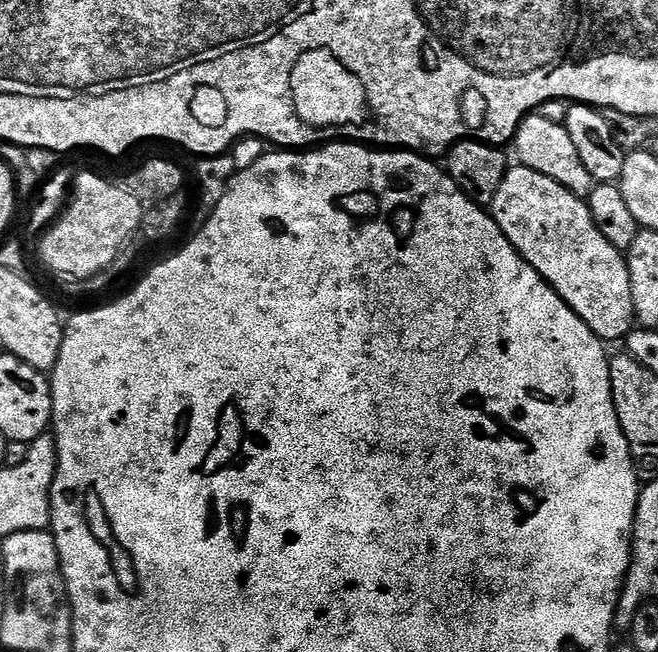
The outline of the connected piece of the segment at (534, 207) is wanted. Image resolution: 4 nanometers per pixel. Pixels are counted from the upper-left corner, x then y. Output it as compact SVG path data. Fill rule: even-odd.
M512 166L502 178L498 194L494 194L490 215L502 234L506 234L506 238L522 254L522 258L530 262L538 274L542 274L545 282L571 306L582 322L586 322L586 326L590 326L597 338L605 342L623 341L637 327L634 294L630 290L630 270L625 253L606 242L602 230L598 230L587 203L581 197L566 190L566 186L554 182L554 178L538 174L538 170Z

